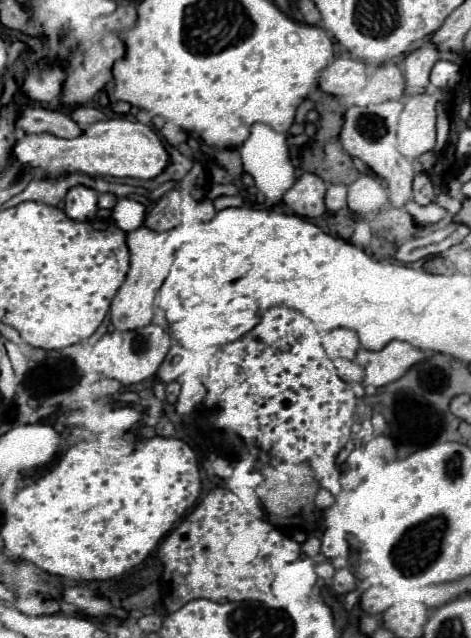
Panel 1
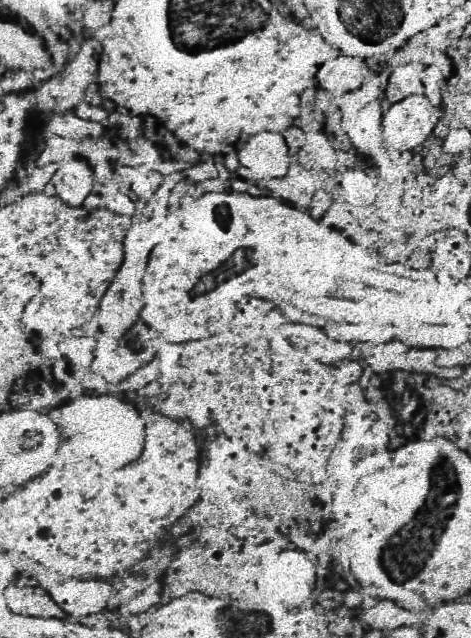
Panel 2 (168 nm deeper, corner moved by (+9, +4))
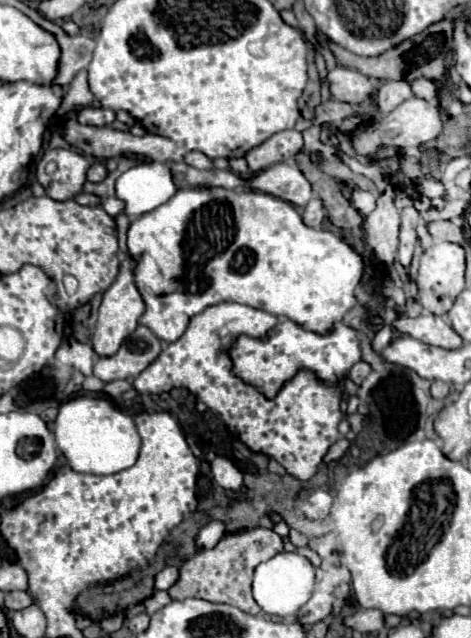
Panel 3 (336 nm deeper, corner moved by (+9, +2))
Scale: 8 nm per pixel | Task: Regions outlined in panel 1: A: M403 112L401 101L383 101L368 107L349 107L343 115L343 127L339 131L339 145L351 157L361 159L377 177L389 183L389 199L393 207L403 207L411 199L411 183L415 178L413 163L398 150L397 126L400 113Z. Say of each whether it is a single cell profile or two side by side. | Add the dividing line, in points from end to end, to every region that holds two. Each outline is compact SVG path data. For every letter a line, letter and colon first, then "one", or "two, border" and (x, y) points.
A: one

